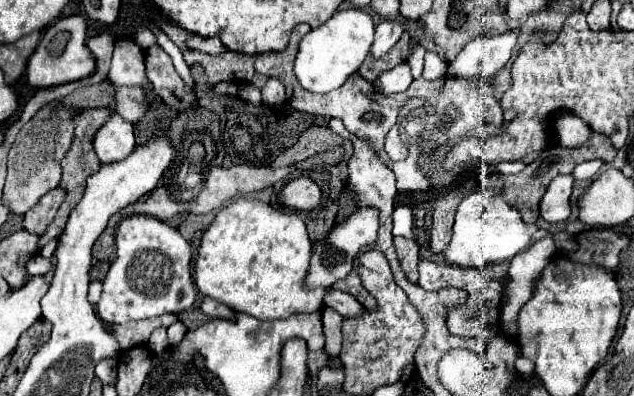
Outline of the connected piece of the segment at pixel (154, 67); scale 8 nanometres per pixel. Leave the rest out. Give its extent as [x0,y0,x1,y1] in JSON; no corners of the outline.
[145,47,197,111]

